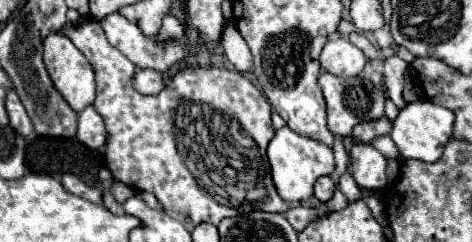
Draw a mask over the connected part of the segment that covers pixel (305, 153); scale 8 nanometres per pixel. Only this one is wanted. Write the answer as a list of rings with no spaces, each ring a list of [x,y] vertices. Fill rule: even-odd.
[[[282,126],[276,130],[274,138],[268,144],[268,160],[272,170],[274,186],[282,200],[290,204],[298,204],[302,200],[308,200],[312,196],[312,186],[320,176],[330,176],[334,172],[334,154],[332,148],[324,142],[300,136],[292,132],[288,126]]]

